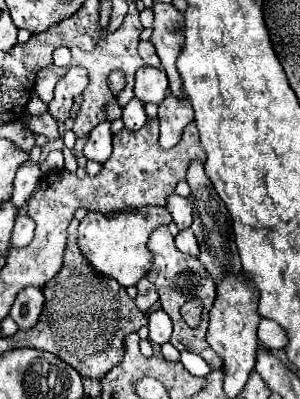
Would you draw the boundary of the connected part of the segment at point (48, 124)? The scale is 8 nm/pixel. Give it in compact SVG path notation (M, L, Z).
M25 113L23 119L31 125L31 131L33 131L33 133L41 133L41 135L45 135L45 137L51 139L51 141L59 139L57 121L55 121L49 113L45 113L43 117L27 117L27 113Z

